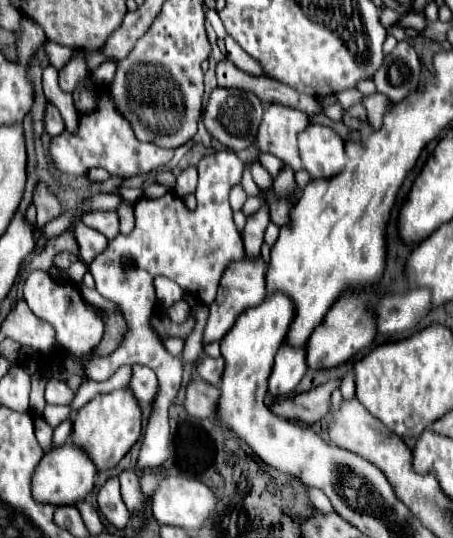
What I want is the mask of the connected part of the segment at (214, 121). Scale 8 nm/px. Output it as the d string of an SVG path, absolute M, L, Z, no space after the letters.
M216 88L204 110L204 124L216 140L220 140L224 146L228 146L234 152L240 152L254 144L258 126L262 122L262 114L264 114L262 102L252 92L238 90L238 88Z

